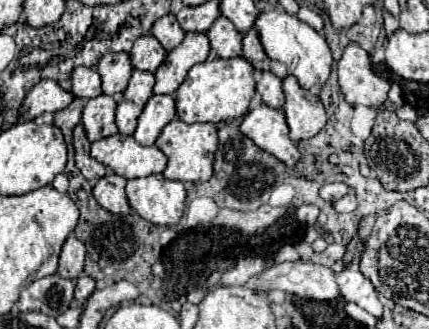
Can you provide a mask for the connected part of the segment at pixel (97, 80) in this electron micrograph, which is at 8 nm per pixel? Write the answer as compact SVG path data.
M75 68L71 74L71 80L73 80L71 92L77 98L89 100L101 94L101 76L95 68Z

